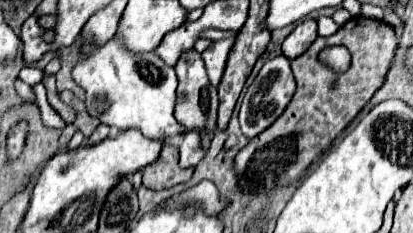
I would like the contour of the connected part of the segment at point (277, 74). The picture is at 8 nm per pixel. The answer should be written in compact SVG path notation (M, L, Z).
M283 56L267 60L263 64L263 68L259 70L259 74L255 76L253 84L249 86L247 98L243 98L243 102L241 102L239 122L241 122L243 134L247 138L255 138L263 130L267 130L283 114L283 110L291 102L293 94L295 94L295 78L291 78L291 62L287 62L287 58L283 58Z

